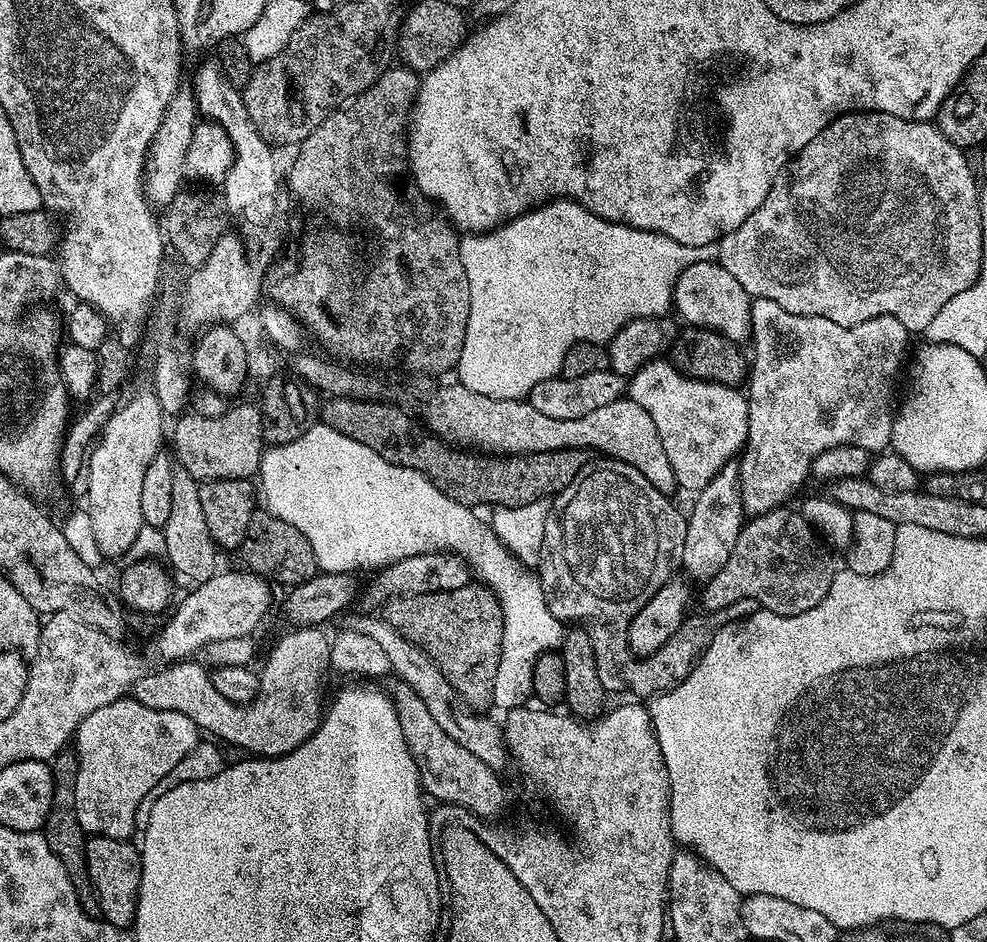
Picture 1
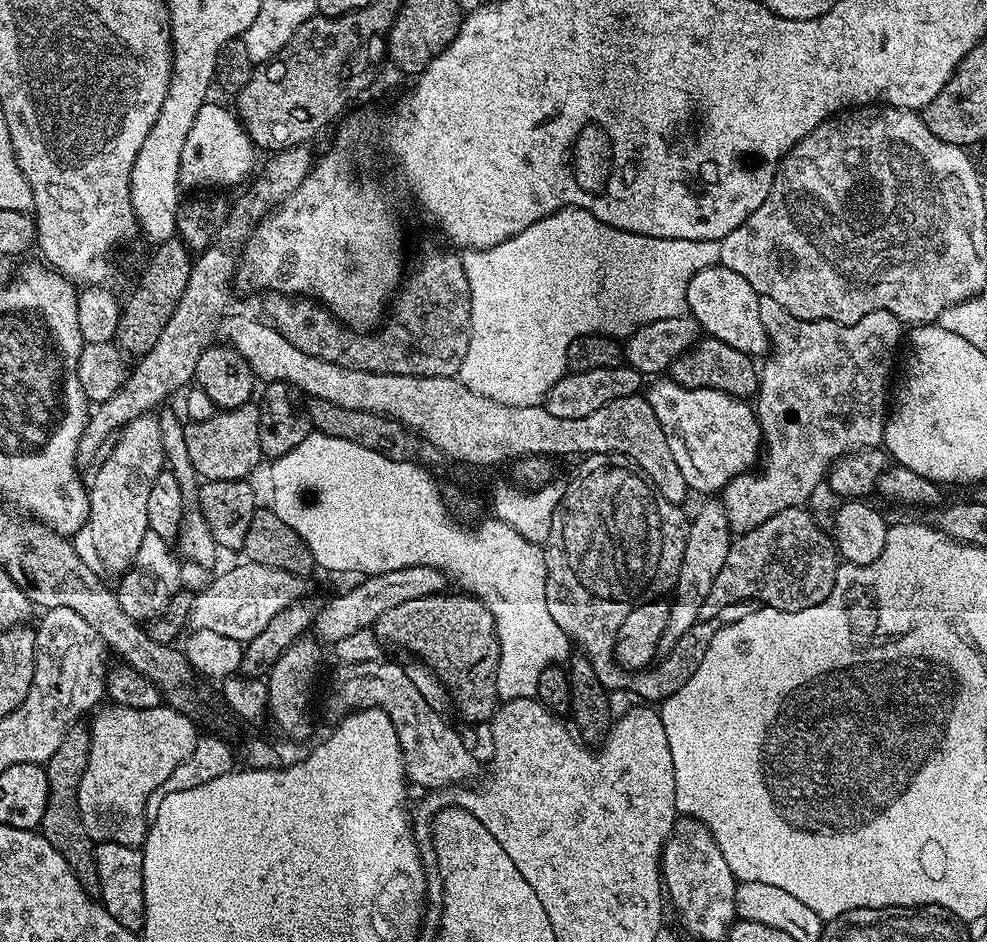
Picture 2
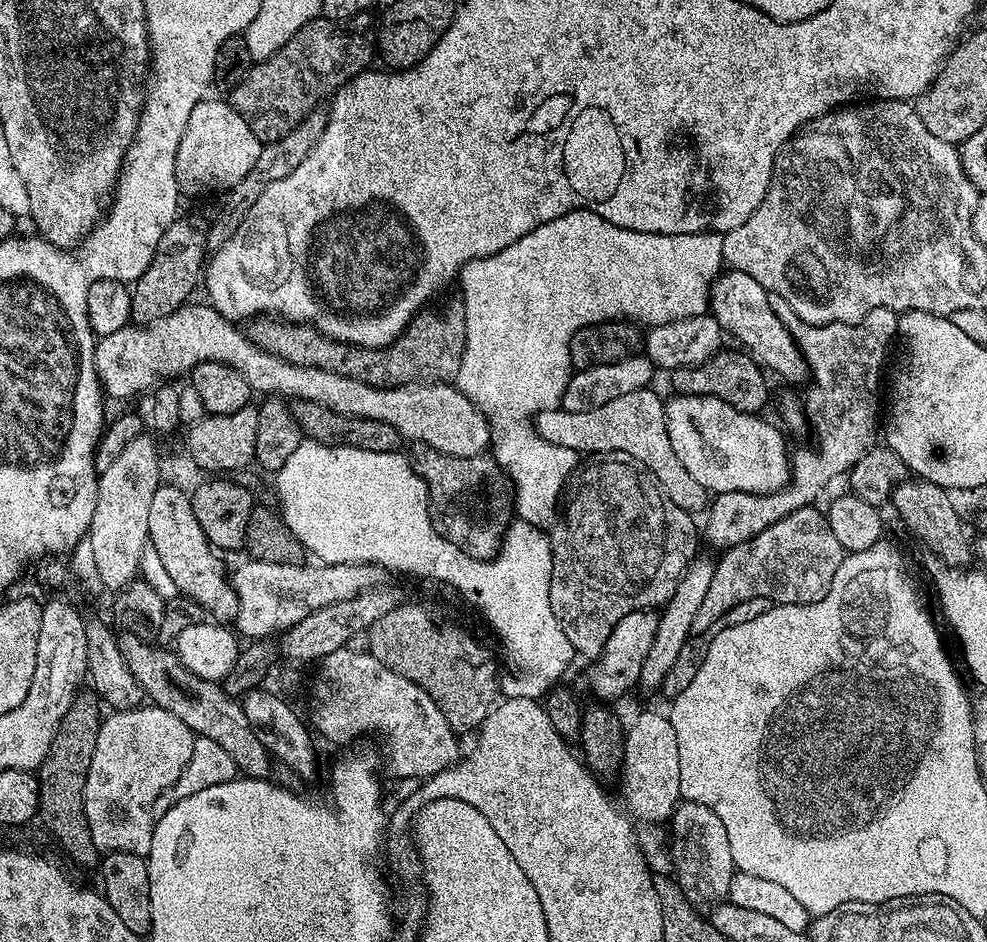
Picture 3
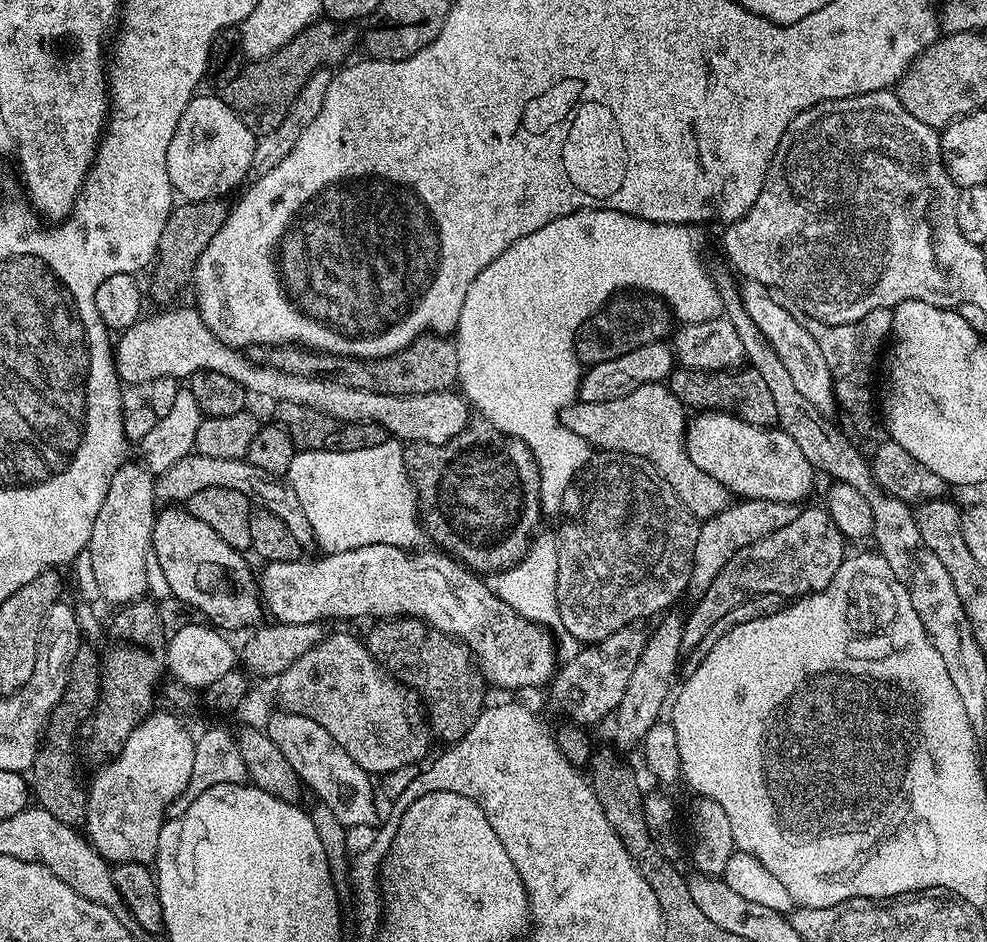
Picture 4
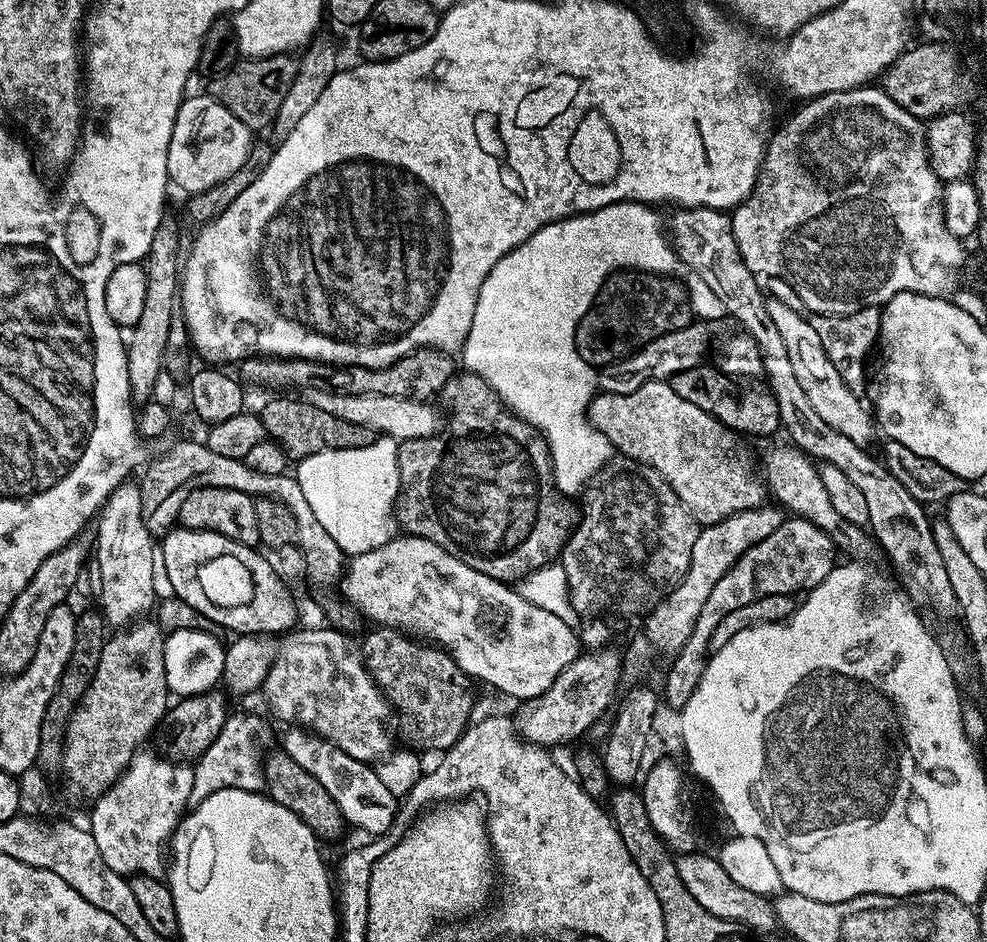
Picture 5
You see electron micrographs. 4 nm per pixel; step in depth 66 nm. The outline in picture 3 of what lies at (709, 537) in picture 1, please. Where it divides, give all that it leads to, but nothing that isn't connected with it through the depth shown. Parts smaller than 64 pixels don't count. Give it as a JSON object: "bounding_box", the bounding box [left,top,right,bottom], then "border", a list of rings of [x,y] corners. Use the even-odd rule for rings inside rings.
{"bounding_box":[639,558,715,689],"border":[[[697,558],[688,565],[688,569],[682,574],[678,586],[668,603],[663,605],[658,622],[658,634],[654,634],[654,643],[646,654],[646,662],[642,665],[639,687],[659,689],[664,681],[673,675],[676,663],[688,644],[688,636],[693,635],[692,627],[694,618],[698,615],[698,609],[706,598],[706,590],[710,590],[710,581],[714,578],[715,563],[710,559]]]}

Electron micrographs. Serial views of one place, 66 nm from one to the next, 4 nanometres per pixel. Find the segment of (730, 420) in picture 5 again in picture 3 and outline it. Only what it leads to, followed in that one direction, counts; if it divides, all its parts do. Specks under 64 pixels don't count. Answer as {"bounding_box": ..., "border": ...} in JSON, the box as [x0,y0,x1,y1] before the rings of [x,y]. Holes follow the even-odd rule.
{"bounding_box":[670,350,768,414],"border":[[[719,350],[700,365],[676,368],[670,372],[672,392],[682,396],[713,396],[730,402],[734,410],[753,414],[763,413],[768,404],[768,380],[765,369],[757,364],[747,352]]]}

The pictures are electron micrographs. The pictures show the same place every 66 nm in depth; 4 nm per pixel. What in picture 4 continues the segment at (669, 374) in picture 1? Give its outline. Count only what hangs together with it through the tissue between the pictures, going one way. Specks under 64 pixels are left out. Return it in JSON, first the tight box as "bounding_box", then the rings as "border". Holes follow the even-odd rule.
{"bounding_box":[686,410,812,504],"border":[[[700,410],[686,424],[686,447],[690,462],[710,478],[722,482],[729,493],[745,500],[769,500],[800,504],[812,492],[812,463],[802,454],[798,442],[779,426],[750,426],[725,412]]]}

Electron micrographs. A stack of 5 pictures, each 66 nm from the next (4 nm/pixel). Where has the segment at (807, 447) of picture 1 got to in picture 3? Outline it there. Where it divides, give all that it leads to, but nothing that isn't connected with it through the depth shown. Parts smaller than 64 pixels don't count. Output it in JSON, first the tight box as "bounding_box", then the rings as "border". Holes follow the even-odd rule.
{"bounding_box":[702,294,898,550],"border":[[[768,294],[770,298],[770,310],[782,318],[782,322],[790,330],[790,334],[796,340],[804,361],[808,364],[810,373],[810,385],[812,389],[808,397],[802,400],[802,408],[806,413],[807,423],[812,423],[816,431],[816,440],[820,443],[820,452],[816,448],[800,448],[791,453],[792,476],[788,479],[787,488],[771,492],[770,494],[754,494],[753,492],[722,492],[711,501],[707,509],[708,521],[702,524],[702,536],[709,540],[719,550],[727,550],[754,538],[754,534],[762,534],[766,526],[774,526],[778,518],[786,518],[786,514],[794,514],[794,510],[813,507],[816,499],[824,492],[824,487],[831,482],[835,476],[842,477],[854,467],[855,463],[867,451],[878,444],[876,438],[876,419],[881,419],[882,404],[880,408],[880,371],[884,368],[884,355],[888,347],[893,347],[897,339],[896,326],[898,313],[889,308],[870,310],[866,318],[862,318],[857,324],[808,324],[794,310],[790,310],[790,302],[782,298],[782,294]]]}

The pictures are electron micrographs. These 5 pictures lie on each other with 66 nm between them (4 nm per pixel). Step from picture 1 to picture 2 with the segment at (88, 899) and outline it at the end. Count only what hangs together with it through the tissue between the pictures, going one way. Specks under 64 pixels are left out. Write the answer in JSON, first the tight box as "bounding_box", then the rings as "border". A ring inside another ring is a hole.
{"bounding_box":[39,722,98,897],"border":[[[77,722],[66,730],[58,750],[50,754],[48,763],[48,797],[46,798],[46,814],[42,814],[39,831],[66,858],[70,870],[78,878],[82,890],[95,897],[98,892],[96,882],[96,857],[94,855],[94,841],[90,834],[86,834],[86,826],[82,826],[82,814],[78,810],[78,786],[82,782],[82,774],[86,774],[86,762],[90,762],[90,738],[92,737],[89,725]]]}

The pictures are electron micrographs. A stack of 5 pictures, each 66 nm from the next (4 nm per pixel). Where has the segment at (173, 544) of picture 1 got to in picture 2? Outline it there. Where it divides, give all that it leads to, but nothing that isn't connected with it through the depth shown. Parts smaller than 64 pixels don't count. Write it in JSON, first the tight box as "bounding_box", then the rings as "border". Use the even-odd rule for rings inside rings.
{"bounding_box":[156,406,218,568],"border":[[[170,406],[161,407],[156,417],[161,431],[165,465],[174,474],[174,478],[178,482],[179,493],[182,494],[183,512],[177,532],[176,546],[183,559],[187,560],[188,558],[192,563],[202,568],[210,568],[216,562],[218,545],[214,542],[213,535],[210,534],[210,528],[206,523],[206,518],[202,515],[199,501],[200,479],[194,470],[193,463],[190,462],[190,454],[187,453],[183,421],[180,416],[179,420],[174,409],[168,407]]]}

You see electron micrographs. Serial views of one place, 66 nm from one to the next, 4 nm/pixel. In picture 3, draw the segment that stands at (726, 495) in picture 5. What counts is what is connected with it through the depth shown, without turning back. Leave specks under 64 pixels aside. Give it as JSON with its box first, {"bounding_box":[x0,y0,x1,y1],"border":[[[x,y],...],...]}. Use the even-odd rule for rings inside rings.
{"bounding_box":[534,387,710,514],"border":[[[651,387],[642,390],[634,390],[634,394],[625,394],[623,398],[614,398],[614,402],[606,402],[606,406],[598,406],[598,410],[581,410],[581,412],[567,412],[565,408],[547,408],[545,412],[540,412],[534,418],[534,427],[537,436],[541,436],[546,442],[557,444],[563,448],[574,450],[577,454],[591,454],[594,452],[621,452],[630,454],[650,470],[652,477],[658,482],[660,491],[674,506],[686,510],[689,514],[703,513],[710,500],[708,489],[703,488],[698,481],[678,462],[674,454],[674,446],[670,446],[670,438],[666,430],[666,414],[664,413],[665,401],[660,400],[656,392],[652,392]]]}

